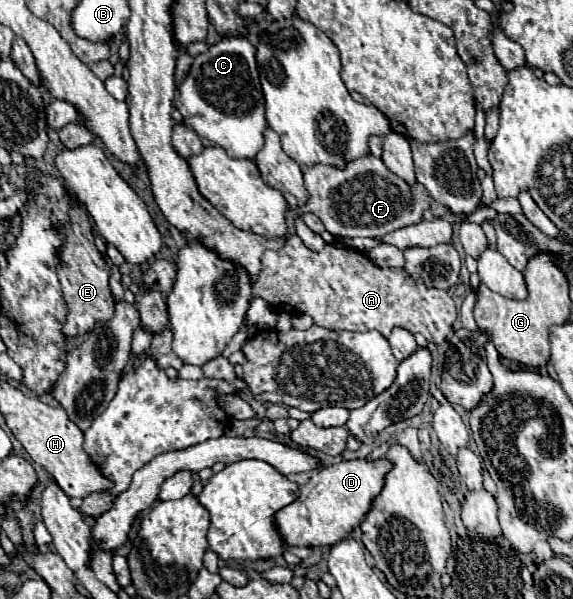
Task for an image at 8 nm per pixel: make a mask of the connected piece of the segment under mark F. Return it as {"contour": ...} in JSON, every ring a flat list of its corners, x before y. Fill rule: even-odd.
{"contour":[[371,153,345,163,345,167,321,163,311,165,303,169,303,179,309,199,305,205,287,209,289,237,295,235,295,217,305,213,317,215,325,229,335,237,379,237,389,231,419,223,423,213,431,209,433,203,433,197,421,183,405,183,385,167,381,157]]}

